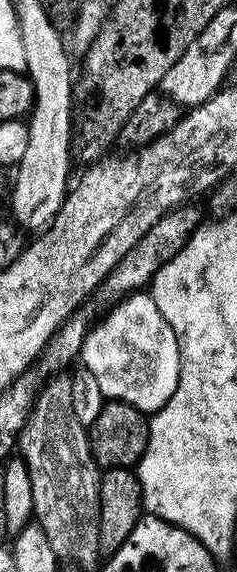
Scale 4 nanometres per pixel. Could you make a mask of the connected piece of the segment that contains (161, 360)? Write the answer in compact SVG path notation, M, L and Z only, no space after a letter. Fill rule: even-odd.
M148 294L130 295L117 303L108 313L109 316L104 316L86 337L82 363L84 362L89 374L96 379L105 401L128 404L145 414L163 411L174 398L180 385L180 347L174 330L166 322L166 318L162 318L158 306Z

